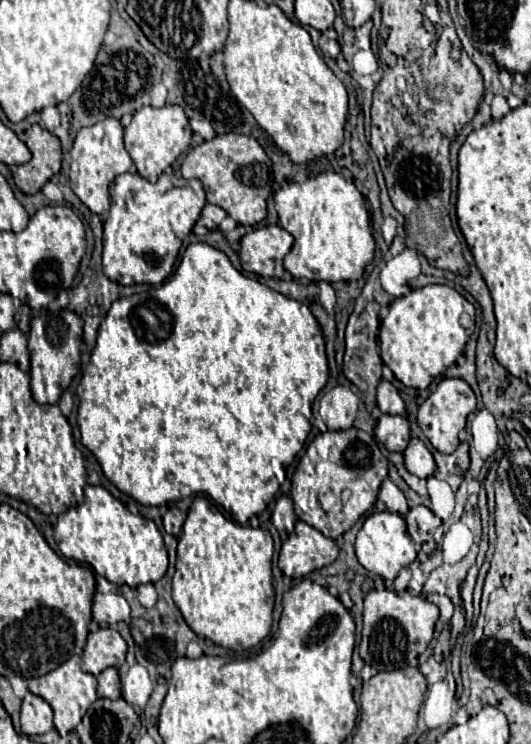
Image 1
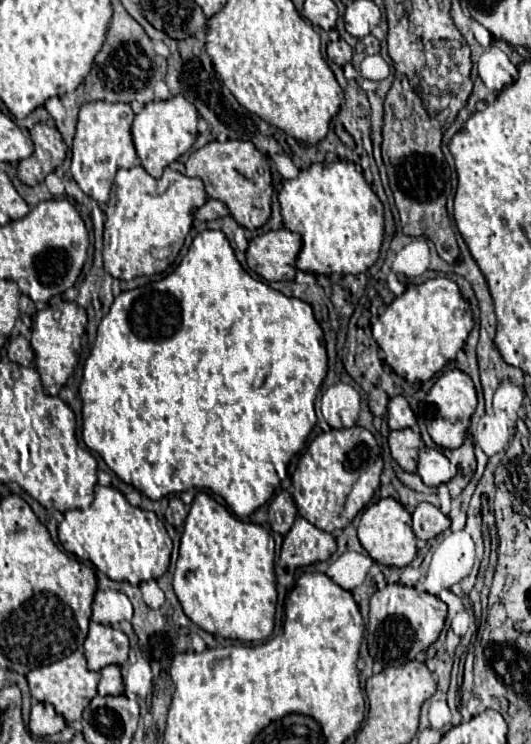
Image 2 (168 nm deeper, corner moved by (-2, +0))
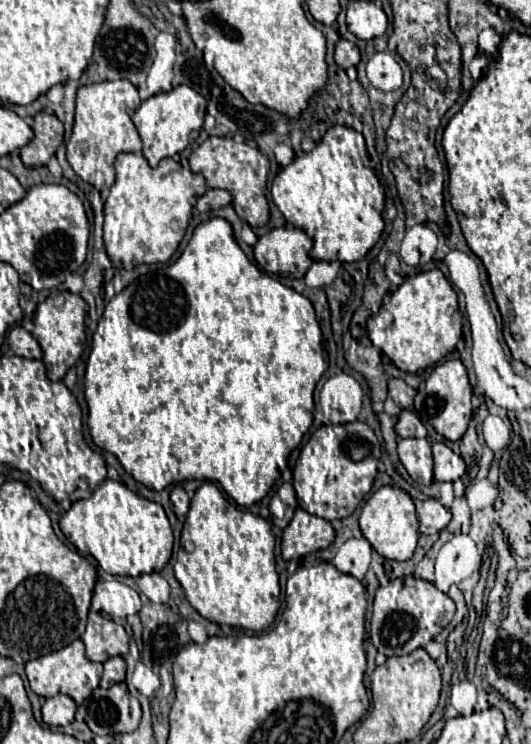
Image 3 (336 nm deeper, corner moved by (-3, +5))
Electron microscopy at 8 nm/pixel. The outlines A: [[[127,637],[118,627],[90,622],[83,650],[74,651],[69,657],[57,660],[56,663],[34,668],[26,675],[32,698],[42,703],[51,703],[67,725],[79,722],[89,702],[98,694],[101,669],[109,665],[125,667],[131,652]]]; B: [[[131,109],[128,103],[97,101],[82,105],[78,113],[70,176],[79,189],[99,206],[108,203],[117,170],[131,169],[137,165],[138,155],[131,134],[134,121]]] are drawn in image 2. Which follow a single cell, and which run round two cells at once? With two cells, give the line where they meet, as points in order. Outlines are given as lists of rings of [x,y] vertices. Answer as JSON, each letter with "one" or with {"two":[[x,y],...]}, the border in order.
{"A":{"two":[[83,650],[87,667],[90,670],[99,672]]},"B":"one"}

